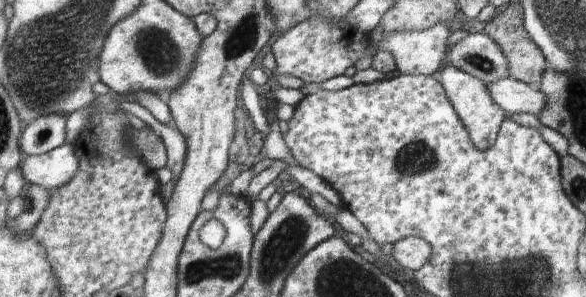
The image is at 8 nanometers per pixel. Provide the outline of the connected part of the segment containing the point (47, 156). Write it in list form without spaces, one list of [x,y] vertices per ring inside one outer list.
[[[62,144],[48,153],[28,156],[20,166],[26,185],[57,190],[78,175],[80,161],[74,147]]]

